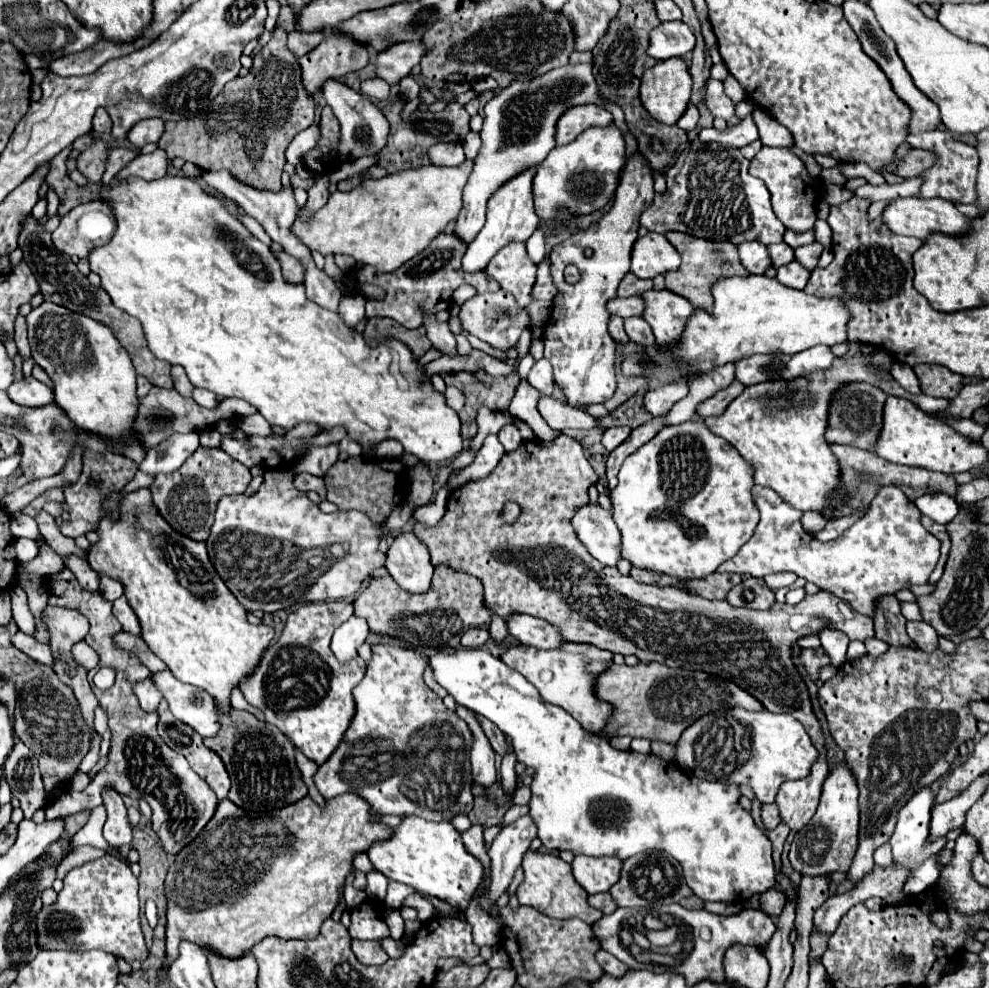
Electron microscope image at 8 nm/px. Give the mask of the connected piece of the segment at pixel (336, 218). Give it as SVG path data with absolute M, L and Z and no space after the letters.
M466 159L456 167L438 167L438 165L422 165L416 169L404 169L398 173L390 173L382 179L366 179L358 187L342 193L334 191L328 203L312 217L310 223L302 223L296 219L294 233L302 239L304 245L312 251L320 251L322 255L346 253L354 257L358 263L372 265L378 273L390 273L398 269L402 263L410 261L414 255L424 251L430 241L444 231L462 211L462 189L472 171L472 161Z

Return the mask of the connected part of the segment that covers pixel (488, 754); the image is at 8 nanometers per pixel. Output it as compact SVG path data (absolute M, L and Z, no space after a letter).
M456 707L456 713L470 725L470 731L474 733L474 743L472 743L472 779L474 783L482 787L492 787L496 781L496 767L494 767L494 749L490 747L486 735L482 733L482 727L478 725L478 719L474 713L466 707Z

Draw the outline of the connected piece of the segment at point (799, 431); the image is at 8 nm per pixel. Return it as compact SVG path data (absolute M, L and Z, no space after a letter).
M860 355L848 361L836 359L834 369L828 369L828 373L818 373L810 379L802 377L794 381L766 381L750 385L726 407L720 417L706 417L706 427L718 437L726 439L730 445L734 445L744 457L744 461L752 465L754 483L774 489L778 495L784 497L784 501L790 501L790 505L796 505L796 509L800 511L820 513L824 505L838 505L844 501L844 497L832 493L838 485L838 461L830 453L830 447L824 439L828 399L842 383L854 379L868 381L890 395L910 399L926 413L946 411L950 407L948 399L910 395L896 381L880 383L878 377L868 371L870 365L872 361Z

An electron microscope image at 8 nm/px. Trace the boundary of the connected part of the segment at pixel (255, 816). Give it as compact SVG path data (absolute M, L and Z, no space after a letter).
M350 793L326 801L324 809L320 809L310 797L304 797L302 801L272 813L246 811L230 799L218 801L214 817L206 823L202 833L174 857L174 863L168 869L164 967L174 961L178 941L182 939L214 949L224 957L240 957L268 935L278 935L282 939L314 939L320 933L322 921L338 903L338 889L352 871L352 857L366 851L372 841L390 835L390 827L370 821L372 815L374 811L366 807L366 801L350 797Z

